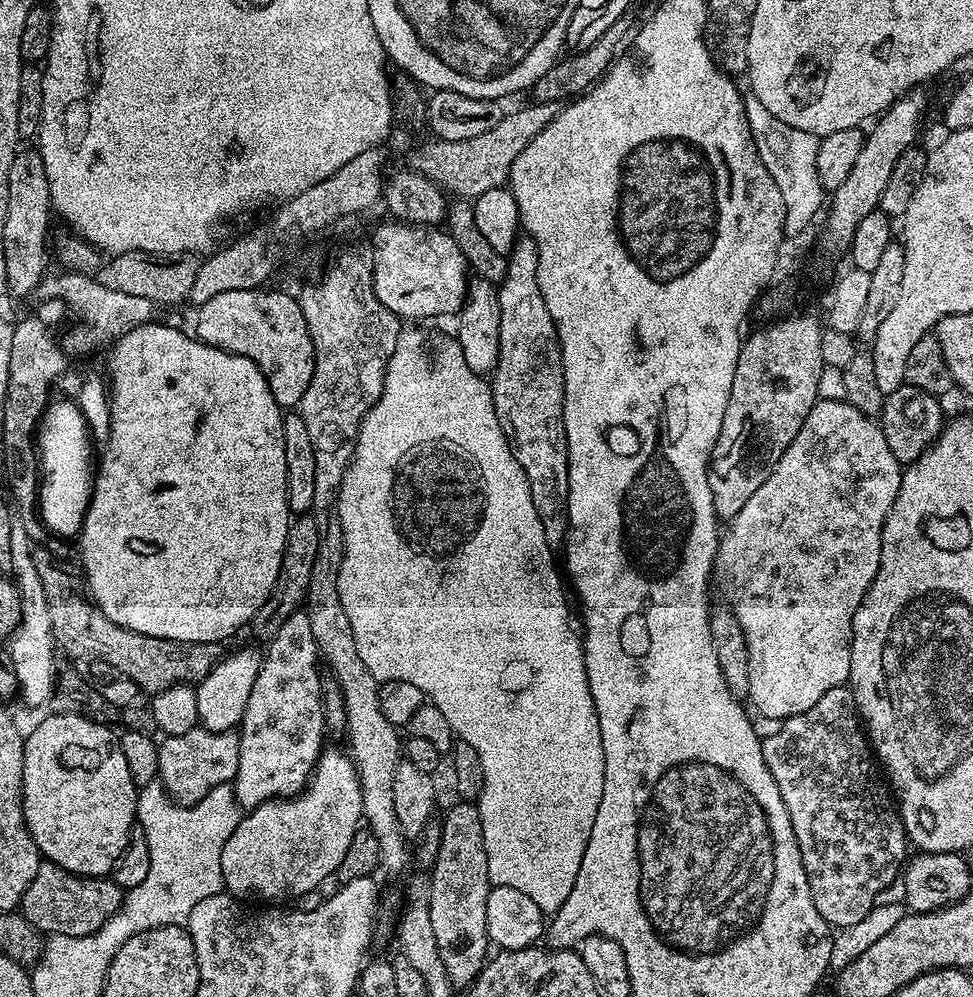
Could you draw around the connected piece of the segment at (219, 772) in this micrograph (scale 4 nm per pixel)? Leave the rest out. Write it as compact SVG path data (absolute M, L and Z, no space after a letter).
M197 726L186 734L164 736L159 745L158 778L177 804L196 804L219 784L232 784L238 774L240 738L235 731L211 732Z

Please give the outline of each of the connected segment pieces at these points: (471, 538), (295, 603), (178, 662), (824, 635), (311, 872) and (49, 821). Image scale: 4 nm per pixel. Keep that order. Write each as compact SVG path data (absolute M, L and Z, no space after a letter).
M408 326L400 333L394 354L384 371L384 392L360 423L356 453L336 499L334 511L342 522L344 534L342 570L338 570L338 598L342 602L342 610L346 610L346 618L350 618L350 630L354 630L358 654L362 654L366 670L374 674L377 682L397 680L418 686L424 697L446 714L446 722L450 722L453 733L474 746L485 775L478 807L482 818L482 838L486 842L489 881L495 886L510 886L526 894L545 914L554 914L562 902L566 902L570 890L574 890L574 878L578 878L578 866L582 866L582 854L586 854L586 844L590 842L604 785L602 730L598 730L598 710L594 710L594 698L586 678L584 642L581 633L572 629L572 620L568 617L568 596L560 581L561 569L557 557L556 560L552 557L553 545L548 543L534 506L532 481L522 470L516 453L512 451L509 433L494 410L489 381L466 366L462 346L451 335L427 336L420 328L423 327Z
M300 514L289 523L278 582L274 582L274 590L270 598L266 598L263 606L256 611L250 625L250 631L256 636L261 636L261 641L267 642L274 634L278 634L286 618L290 618L290 614L301 611L302 605L307 601L310 570L314 570L314 558L318 558L319 537L320 531L315 515Z
M36 546L31 549L34 558L34 570L38 570L38 578L42 578L42 591L46 593L46 610L50 610L50 626L52 638L61 649L65 648L72 656L80 660L101 660L108 668L121 672L128 680L133 680L142 691L147 694L155 694L166 690L175 684L191 684L204 679L204 675L213 668L217 660L221 659L222 650L220 644L199 644L198 642L178 642L166 638L154 638L146 634L138 634L129 628L123 628L114 623L87 595L80 596L82 592L82 580L75 576L68 568L63 568L56 561L56 556L48 548Z
M843 398L837 400L817 399L816 404L806 414L806 422L802 422L802 430L786 446L786 454L774 466L770 478L754 490L750 502L738 510L738 514L727 525L721 535L720 548L716 551L714 565L714 584L724 591L728 600L736 600L730 610L738 618L742 630L746 634L748 653L750 654L750 674L748 675L748 696L756 703L755 711L770 718L782 721L794 714L802 714L826 694L826 690L843 688L849 683L850 650L852 649L852 619L862 602L862 598L870 590L874 582L874 574L878 574L880 551L882 550L882 530L888 517L890 506L894 506L894 498L898 498L902 465L890 454L890 446L886 446L886 438L882 434L879 423L873 417L862 414L856 407Z
M328 746L321 751L308 787L299 796L271 800L241 815L234 834L230 834L230 838L226 838L226 846L222 846L222 878L224 888L231 895L237 898L257 896L260 902L284 902L280 900L288 900L291 896L292 899L299 898L307 892L317 891L320 883L339 869L342 858L346 858L346 849L361 827L364 814L360 775L349 753L340 748Z
M48 714L32 733L27 733L24 741L22 790L25 825L47 863L62 866L79 876L101 878L115 869L137 823L138 785L130 778L130 766L126 766L117 733L109 725L81 716Z

